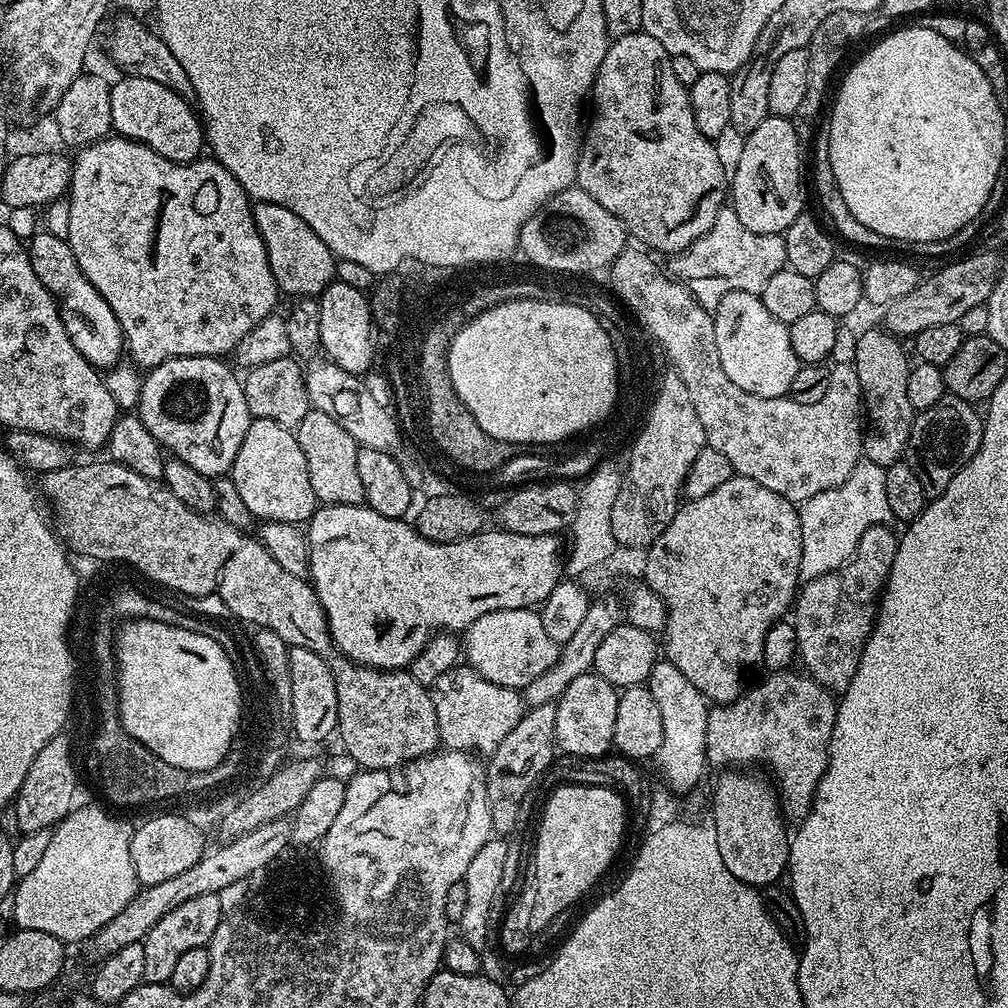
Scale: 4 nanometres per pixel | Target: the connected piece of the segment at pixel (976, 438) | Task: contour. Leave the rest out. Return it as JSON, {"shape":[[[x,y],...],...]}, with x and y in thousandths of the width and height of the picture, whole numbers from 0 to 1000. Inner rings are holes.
{"shape":[[[938,391],[927,403],[908,410],[901,436],[899,455],[901,461],[911,470],[911,475],[923,494],[928,494],[942,482],[946,470],[966,454],[970,442],[974,438],[976,418],[973,410],[965,402],[959,401],[954,395]]]}

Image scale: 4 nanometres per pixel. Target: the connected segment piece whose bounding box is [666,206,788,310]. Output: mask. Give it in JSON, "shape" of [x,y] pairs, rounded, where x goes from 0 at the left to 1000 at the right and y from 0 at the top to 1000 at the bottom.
{"shape":[[[725,204],[714,207],[708,224],[699,234],[692,236],[679,250],[672,250],[661,262],[667,277],[675,279],[685,288],[688,297],[700,307],[708,308],[712,300],[725,290],[754,289],[781,263],[780,240],[777,233],[748,232],[732,220],[732,212]]]}

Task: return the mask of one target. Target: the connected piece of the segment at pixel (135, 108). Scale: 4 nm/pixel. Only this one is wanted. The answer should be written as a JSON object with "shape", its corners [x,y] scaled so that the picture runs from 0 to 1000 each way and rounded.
{"shape":[[[124,74],[110,88],[109,117],[114,134],[149,145],[161,157],[178,163],[187,163],[203,150],[204,128],[195,108],[171,87],[149,81],[149,77]]]}

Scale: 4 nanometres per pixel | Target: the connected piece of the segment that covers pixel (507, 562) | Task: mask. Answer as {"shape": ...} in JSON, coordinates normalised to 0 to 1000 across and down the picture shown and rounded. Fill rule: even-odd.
{"shape":[[[361,500],[314,503],[304,520],[306,571],[325,614],[334,648],[364,663],[401,665],[432,628],[456,629],[478,609],[539,600],[562,563],[561,549],[556,549],[557,533],[491,527],[481,526],[461,536],[436,540],[424,536],[404,515],[383,514]]]}

